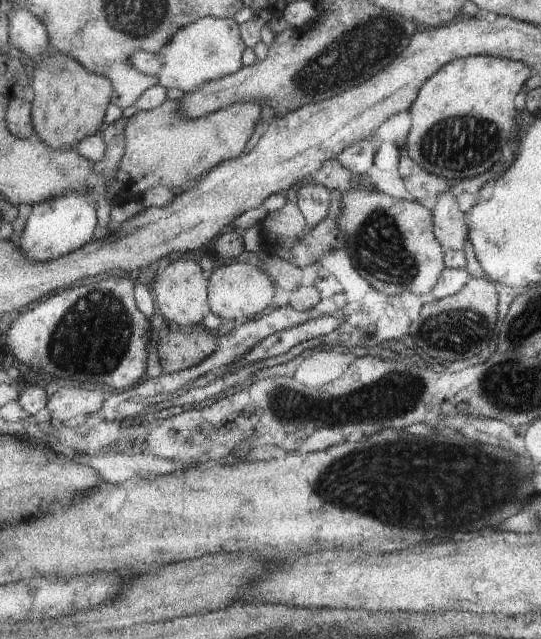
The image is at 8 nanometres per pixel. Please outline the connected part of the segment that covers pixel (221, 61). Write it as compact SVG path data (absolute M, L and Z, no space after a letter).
M207 16L183 29L158 54L138 51L128 57L132 71L157 76L164 88L192 92L209 82L233 75L243 69L242 57L246 43L240 35L240 25L234 19Z

